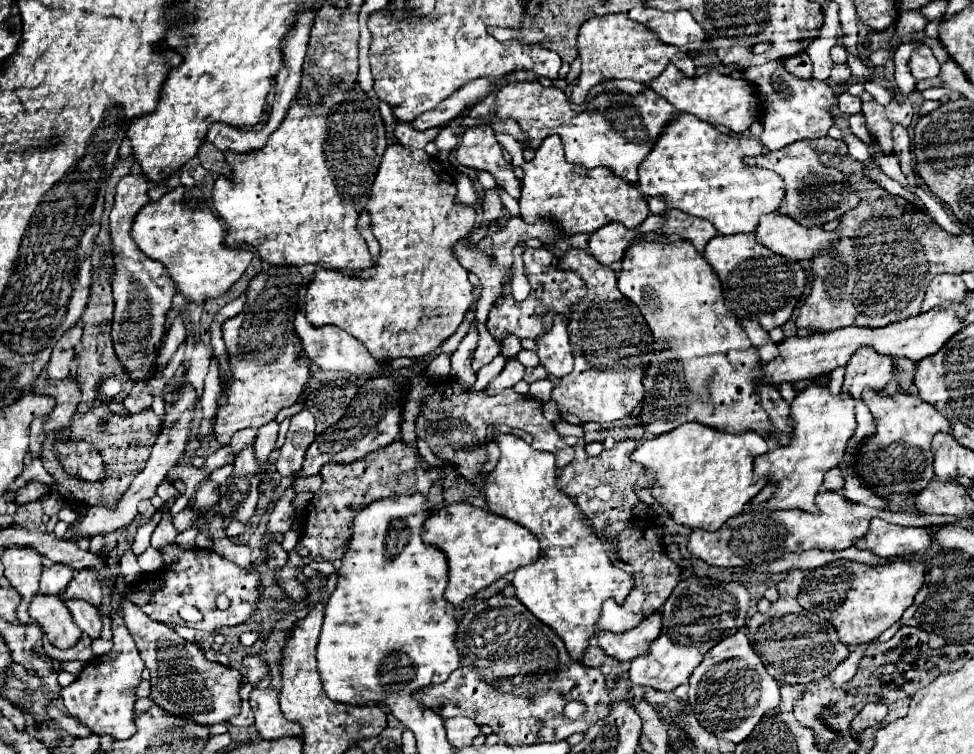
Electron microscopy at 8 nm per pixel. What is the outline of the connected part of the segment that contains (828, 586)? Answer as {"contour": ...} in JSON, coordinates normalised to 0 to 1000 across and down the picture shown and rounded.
{"contour":[[[920,740],[916,748],[899,753],[883,745],[858,743],[828,761],[819,798],[825,809],[850,822],[858,833],[864,854],[881,857],[899,849],[924,822],[949,775],[949,759],[949,748],[936,748],[928,740]]]}

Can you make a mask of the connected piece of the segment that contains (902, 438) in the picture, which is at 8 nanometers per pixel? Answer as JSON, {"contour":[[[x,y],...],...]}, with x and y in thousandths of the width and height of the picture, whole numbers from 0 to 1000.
{"contour":[[[887,520],[887,536],[897,552],[899,578],[883,597],[879,623],[883,634],[906,660],[920,668],[947,653],[959,631],[957,621],[957,581],[961,573],[975,573],[975,557],[945,531],[943,523],[910,525],[908,520]]]}

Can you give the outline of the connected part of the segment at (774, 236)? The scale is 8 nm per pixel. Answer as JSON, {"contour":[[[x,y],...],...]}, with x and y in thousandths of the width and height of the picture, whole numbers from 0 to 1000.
{"contour":[[[807,284],[784,286],[776,305],[776,316],[786,329],[813,345],[834,345],[862,318],[858,308],[848,308],[842,300],[828,302]]]}

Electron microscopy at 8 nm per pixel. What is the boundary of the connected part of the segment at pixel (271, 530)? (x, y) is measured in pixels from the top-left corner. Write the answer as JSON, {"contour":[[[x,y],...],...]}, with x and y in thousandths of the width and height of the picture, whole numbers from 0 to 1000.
{"contour":[[[296,647],[292,653],[292,658],[281,668],[281,676],[277,682],[277,692],[275,692],[275,711],[273,711],[273,721],[271,729],[277,719],[281,719],[281,708],[283,706],[296,706],[300,700],[300,687],[302,687],[302,674],[300,674],[300,660],[302,660],[302,647]]]}

